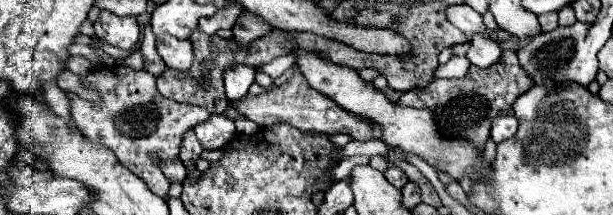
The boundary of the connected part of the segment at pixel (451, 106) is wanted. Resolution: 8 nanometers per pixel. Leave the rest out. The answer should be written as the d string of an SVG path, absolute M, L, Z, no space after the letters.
M505 50L501 60L497 64L485 68L485 70L477 68L477 66L471 66L467 76L463 76L459 80L435 78L423 90L409 90L409 92L401 94L395 104L431 110L435 114L435 122L437 122L443 138L467 140L479 152L483 152L485 142L489 138L493 118L497 118L501 114L507 114L511 110L511 104L531 88L533 88L533 80L519 66L517 54L511 52L511 50Z

